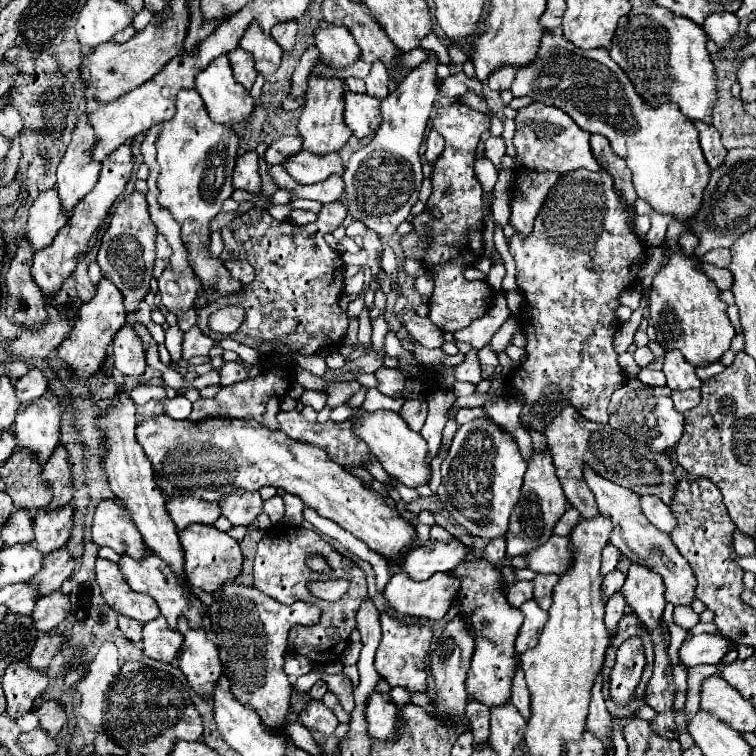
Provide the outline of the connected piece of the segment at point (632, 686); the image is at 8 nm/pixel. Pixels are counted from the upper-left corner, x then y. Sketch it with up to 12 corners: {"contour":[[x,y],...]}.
{"contour":[[640,637],[616,653],[610,695],[620,707],[634,699],[644,665]]}

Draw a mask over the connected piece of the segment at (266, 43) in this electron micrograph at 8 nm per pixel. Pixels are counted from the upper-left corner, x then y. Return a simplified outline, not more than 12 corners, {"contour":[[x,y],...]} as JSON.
{"contour":[[250,25],[240,47],[254,55],[258,73],[278,69],[282,49]]}

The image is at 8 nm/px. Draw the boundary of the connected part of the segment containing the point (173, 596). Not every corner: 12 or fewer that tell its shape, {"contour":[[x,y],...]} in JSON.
{"contour":[[122,555],[124,579],[158,603],[168,625],[180,615],[202,627],[200,601],[186,595],[160,557]]}

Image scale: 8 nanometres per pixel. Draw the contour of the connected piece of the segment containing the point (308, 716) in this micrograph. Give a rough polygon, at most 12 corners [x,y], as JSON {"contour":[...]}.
{"contour":[[310,701],[298,721],[324,735],[338,725],[320,701]]}

